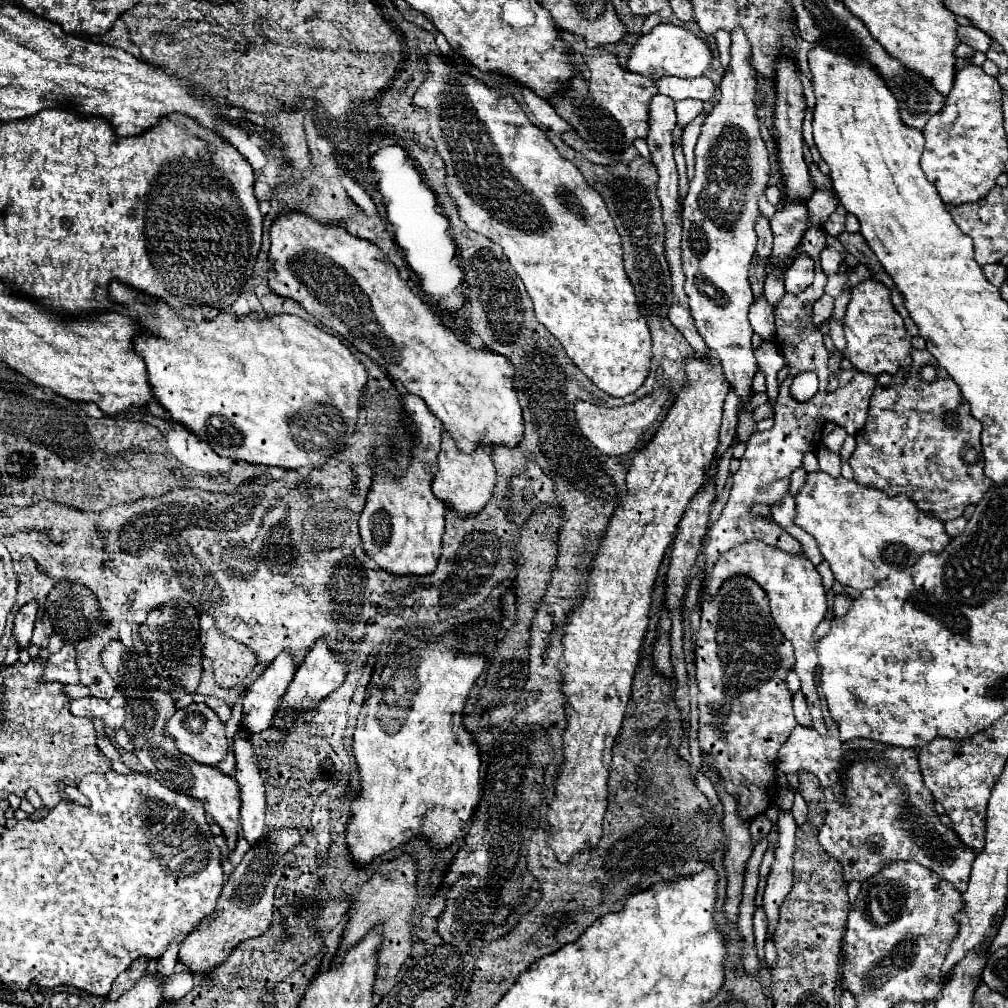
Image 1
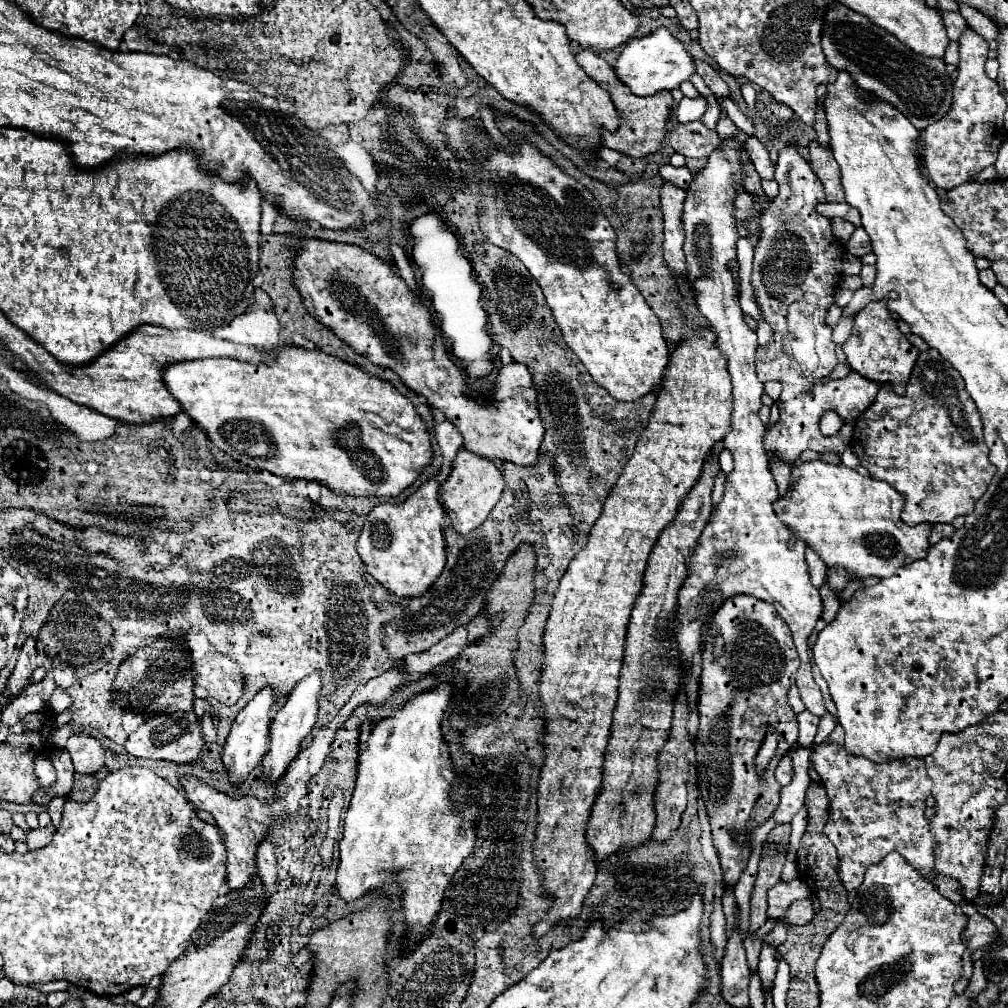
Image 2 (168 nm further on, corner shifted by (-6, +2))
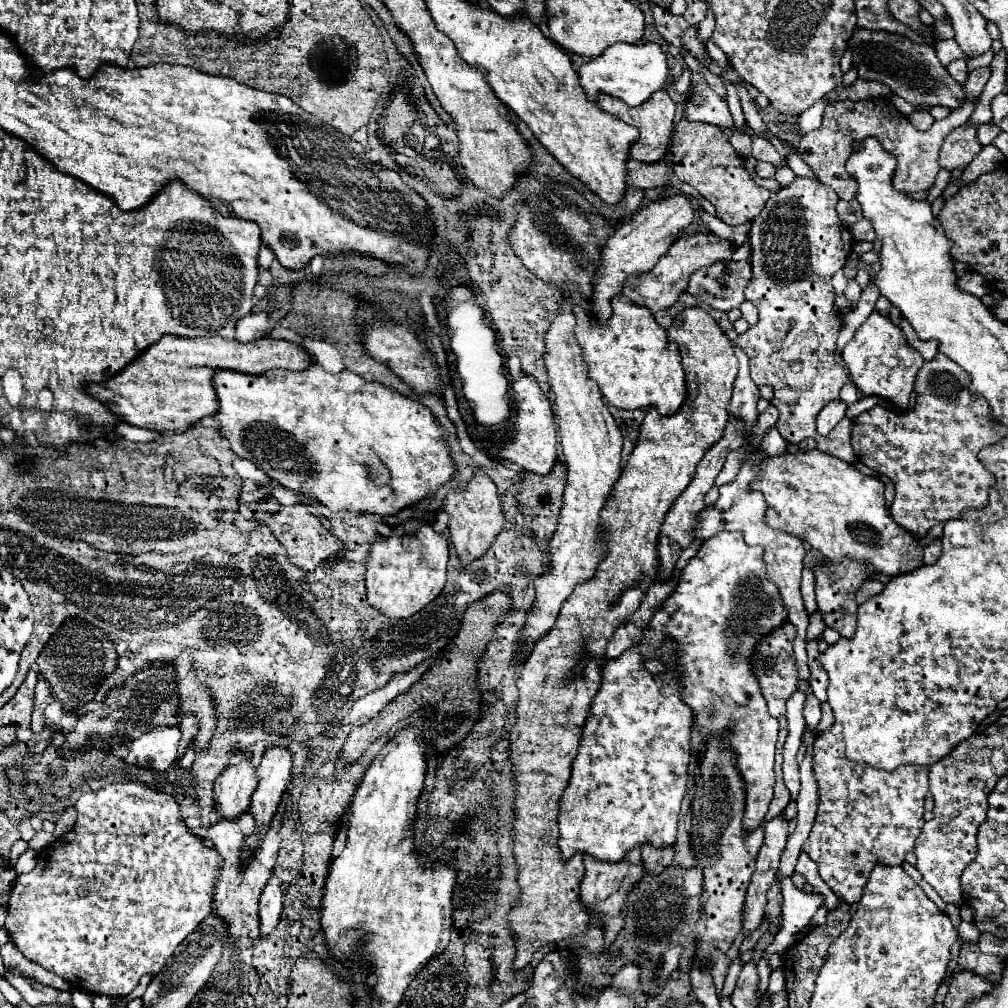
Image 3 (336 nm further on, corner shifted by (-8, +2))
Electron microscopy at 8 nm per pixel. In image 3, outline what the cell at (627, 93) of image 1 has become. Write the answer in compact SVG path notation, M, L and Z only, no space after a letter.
M657 90L647 102L643 102L637 108L629 108L625 106L625 102L617 100L617 98L605 98L605 94L601 94L601 98L597 100L599 108L615 118L619 118L625 124L631 124L639 130L639 140L631 146L631 158L637 162L645 162L645 164L653 164L663 160L663 156L667 154L667 146L673 134L673 120L675 120L675 102L669 98L667 90Z

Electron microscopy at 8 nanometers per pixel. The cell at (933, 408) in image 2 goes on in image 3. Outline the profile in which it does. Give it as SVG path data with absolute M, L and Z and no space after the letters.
M943 354L923 364L917 376L917 384L925 384L925 388L935 390L917 394L913 410L903 414L891 412L883 406L875 406L863 412L853 420L851 446L859 462L885 474L895 484L895 500L891 504L893 520L913 534L927 536L927 532L937 522L959 518L963 510L981 508L989 502L989 488L995 486L995 478L981 466L977 454L981 448L997 442L997 438L1005 434L1005 428L993 426L993 422L989 422L989 408L985 406L985 400L969 390L969 374L965 374L961 366L949 362L949 358Z

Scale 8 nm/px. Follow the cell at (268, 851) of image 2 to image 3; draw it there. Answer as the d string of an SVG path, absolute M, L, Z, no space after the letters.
M271 876L269 886L265 886L261 900L259 900L259 918L261 918L261 936L269 936L279 920L281 920L281 910L283 910L283 892L281 892L281 882L277 876Z

